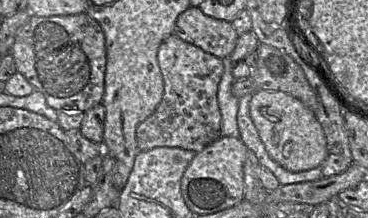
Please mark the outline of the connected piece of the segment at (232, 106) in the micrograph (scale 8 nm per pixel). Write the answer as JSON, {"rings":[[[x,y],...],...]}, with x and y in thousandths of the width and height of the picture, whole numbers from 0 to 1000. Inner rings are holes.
{"rings":[[[625,257],[603,271],[609,330],[592,394],[590,463],[601,518],[601,624],[649,628],[644,569],[647,468],[630,427],[636,349]]]}

